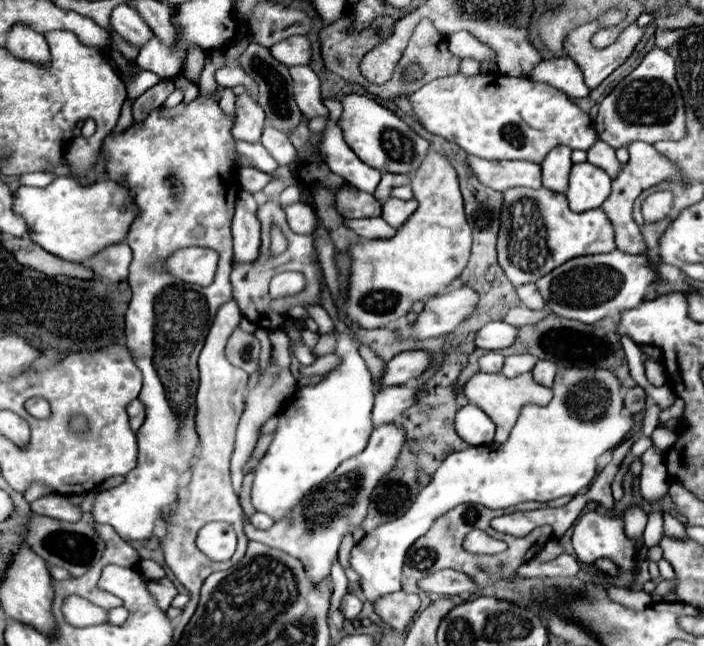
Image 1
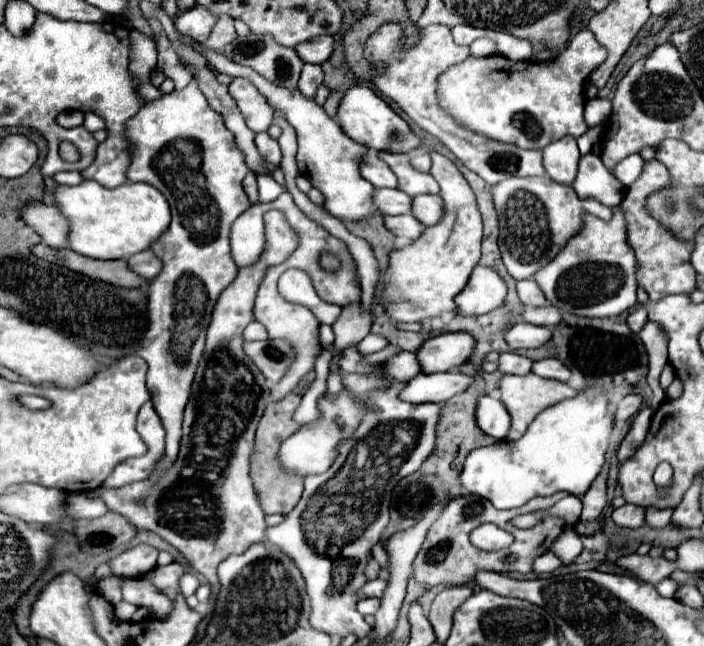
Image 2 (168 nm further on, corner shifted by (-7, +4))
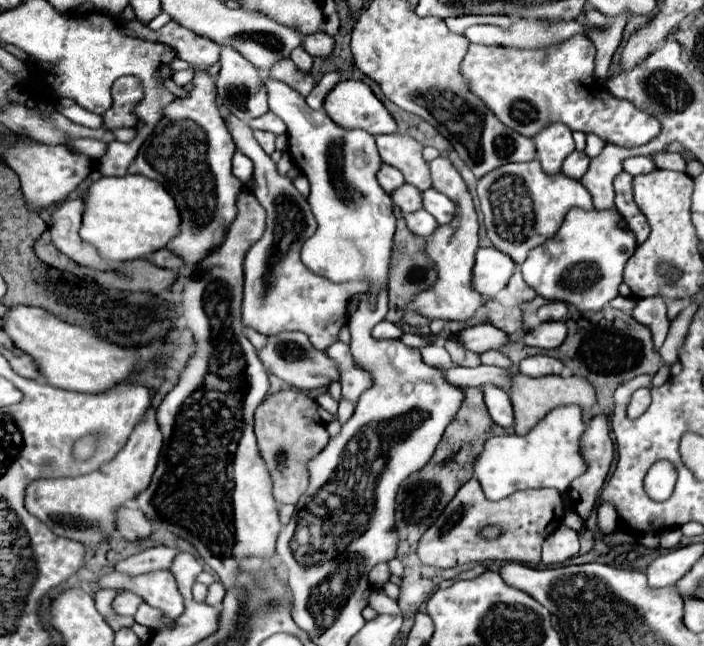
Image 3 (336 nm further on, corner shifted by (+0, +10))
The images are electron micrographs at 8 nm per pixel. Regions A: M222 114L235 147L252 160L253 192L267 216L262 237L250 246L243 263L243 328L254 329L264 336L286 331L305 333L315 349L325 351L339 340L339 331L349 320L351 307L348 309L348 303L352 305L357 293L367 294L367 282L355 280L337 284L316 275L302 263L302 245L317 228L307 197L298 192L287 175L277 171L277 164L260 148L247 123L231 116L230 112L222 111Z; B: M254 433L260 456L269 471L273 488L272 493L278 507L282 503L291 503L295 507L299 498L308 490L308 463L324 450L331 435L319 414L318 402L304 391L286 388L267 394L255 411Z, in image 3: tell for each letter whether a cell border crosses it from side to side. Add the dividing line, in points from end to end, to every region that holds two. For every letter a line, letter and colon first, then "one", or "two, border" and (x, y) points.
A: one
B: one

